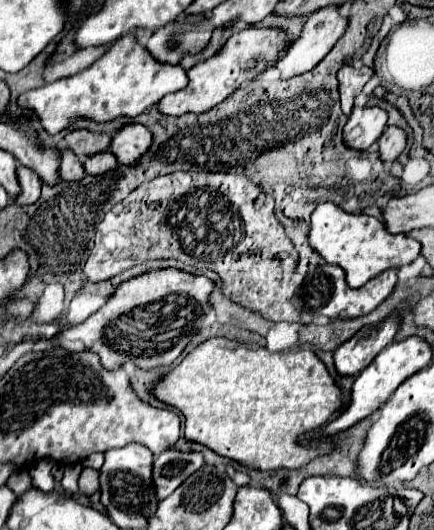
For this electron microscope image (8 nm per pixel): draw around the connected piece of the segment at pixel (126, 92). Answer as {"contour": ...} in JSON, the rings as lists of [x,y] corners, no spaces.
{"contour":[[[122,38],[118,46],[110,46],[102,58],[98,58],[86,70],[70,76],[60,78],[52,84],[44,84],[36,90],[24,92],[18,96],[18,106],[32,110],[38,118],[42,128],[54,136],[62,130],[68,130],[78,120],[96,120],[96,122],[110,122],[120,116],[134,118],[142,114],[146,108],[160,102],[162,96],[170,92],[178,92],[186,86],[186,70],[178,66],[162,66],[154,62],[150,54],[146,54],[144,46],[134,42],[134,38]]]}

